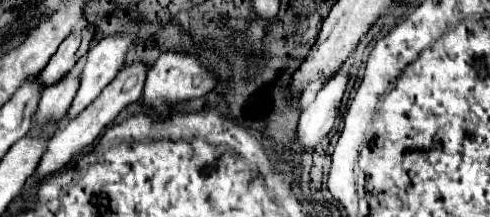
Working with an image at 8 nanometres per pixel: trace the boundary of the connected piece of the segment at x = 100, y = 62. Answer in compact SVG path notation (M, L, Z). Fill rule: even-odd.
M129 26L125 30L119 30L113 36L101 38L85 56L83 72L81 72L81 86L79 92L67 110L67 118L75 118L81 110L85 110L99 94L101 90L117 76L117 72L125 64L127 48L137 38L139 26Z

